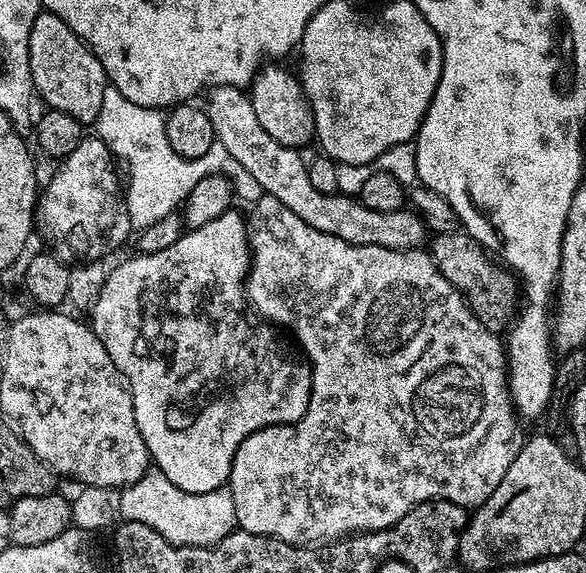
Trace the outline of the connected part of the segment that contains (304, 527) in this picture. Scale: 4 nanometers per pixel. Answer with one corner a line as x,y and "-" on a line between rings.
266,194
260,195
258,198
260,200
256,202
255,209
252,210
251,216
249,215
251,267
247,270
245,300
250,307
251,304
255,307
256,313
254,312
254,315
256,317
262,318
264,321
270,322
280,329
282,329
281,327
291,328
292,334
295,335
296,342
303,347
304,353
302,352
302,355
305,357
306,363
311,366
311,397
309,398
309,406
305,410
305,414
297,423
274,424
268,428
262,428
253,434
249,434
249,438
245,438
245,442
241,442
241,446
237,450
237,454
231,463
231,479
229,481
229,487
233,494
233,510
235,511
236,525
238,525
242,531
248,532
249,534
269,536
277,540
284,540
286,544
319,546
324,542
342,540
352,534
380,532
382,528
392,528
398,520
405,518
405,514
409,514
409,510
413,510
418,504
425,503
426,500
448,500
457,506
461,506
465,510
478,508
480,504
485,502
485,498
489,498
489,494
493,494
493,490
497,490
497,482
501,482
501,478
505,478
505,470
509,470
509,466
513,466
513,458
517,458
519,448
523,445
525,439
525,432
519,429
519,424
521,425
520,417
515,411
515,405
511,403
511,392
507,388
507,353
505,351
504,341
500,339
496,333
489,331
486,326
475,317
473,310
467,304
467,299
451,285
449,278
445,278
441,274
441,270
437,270
430,251
386,248
385,246
373,246
372,244
350,244
341,238
337,238
333,234
325,234
321,230
317,230
313,226
301,222
301,218
297,218
297,214
293,214
293,210
289,210
289,206
285,206
285,202
277,202
277,198

